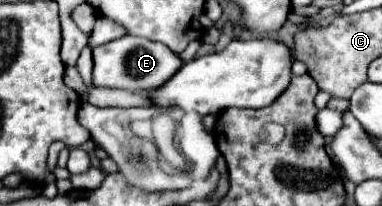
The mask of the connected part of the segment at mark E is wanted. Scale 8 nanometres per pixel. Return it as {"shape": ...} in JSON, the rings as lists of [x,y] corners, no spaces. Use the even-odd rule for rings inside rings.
{"shape":[[[123,36],[93,48],[93,86],[121,88],[127,92],[149,92],[161,88],[181,66],[183,60],[179,54],[175,54],[165,44],[139,36]]]}

